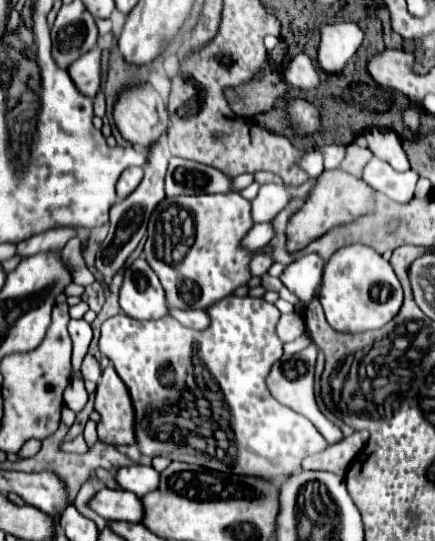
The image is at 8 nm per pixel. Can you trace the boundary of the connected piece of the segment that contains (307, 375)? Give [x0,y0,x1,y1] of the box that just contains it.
[267,342,343,442]

